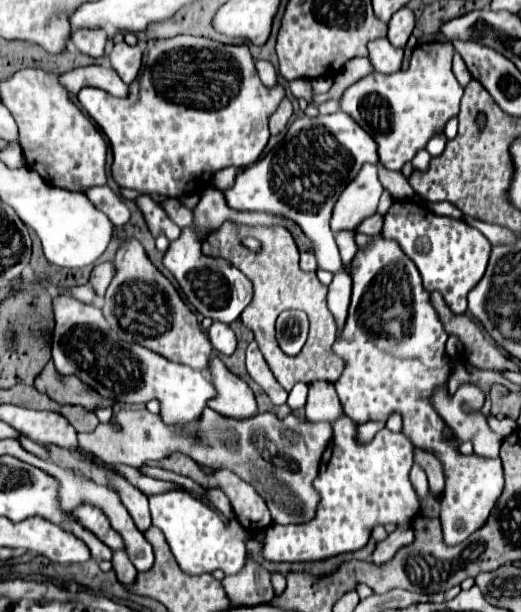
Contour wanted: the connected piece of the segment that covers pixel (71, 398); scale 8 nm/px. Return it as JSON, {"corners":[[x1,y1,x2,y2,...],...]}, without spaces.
{"corners":[[51,360,45,364,41,374,35,378,35,388,39,392,51,396,59,404,81,404,81,406,85,406,89,410,109,404,97,390,91,390,91,386,87,386,79,378,61,376,55,370]]}

